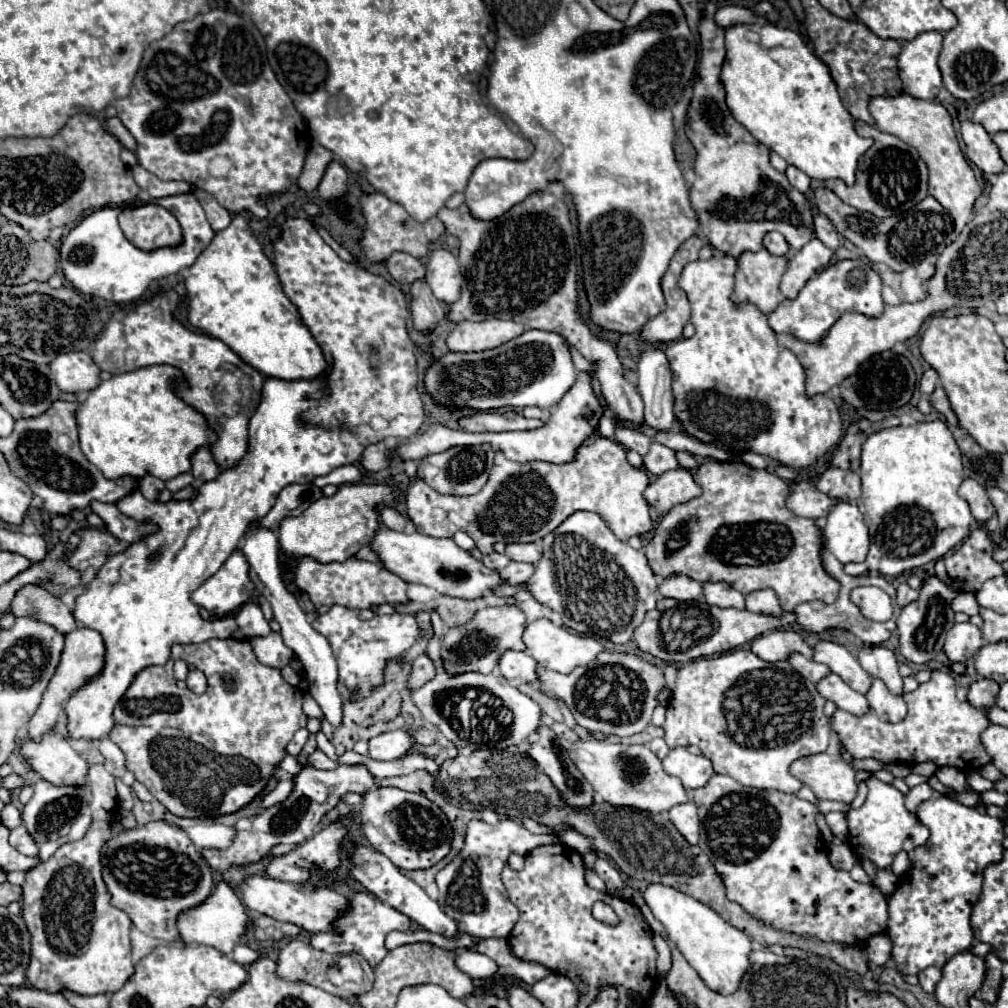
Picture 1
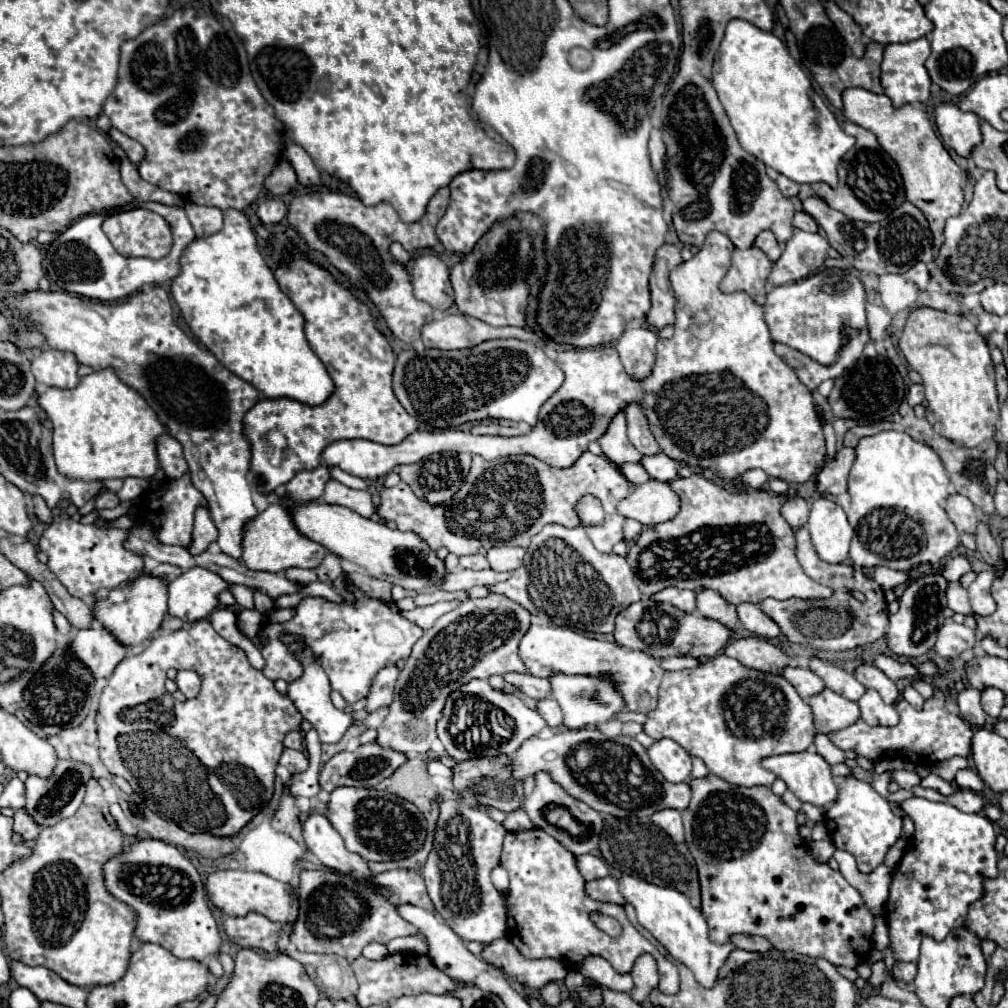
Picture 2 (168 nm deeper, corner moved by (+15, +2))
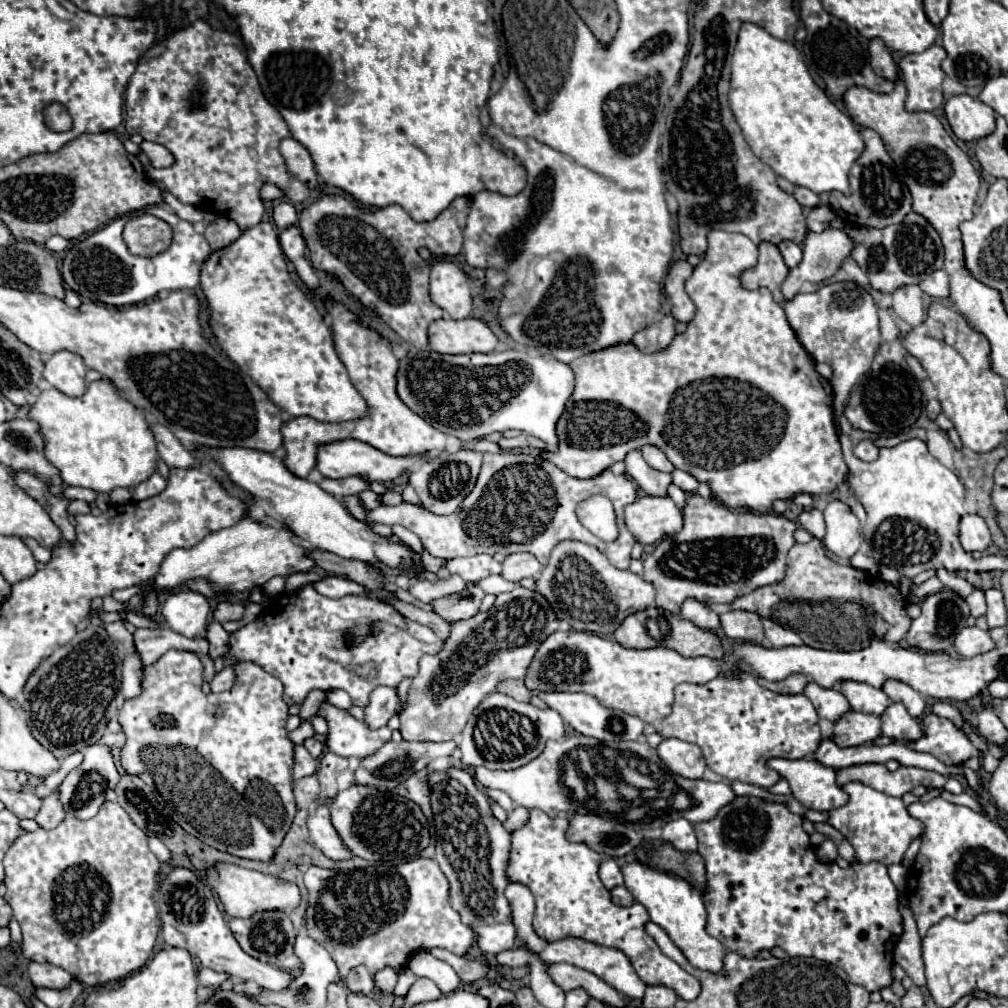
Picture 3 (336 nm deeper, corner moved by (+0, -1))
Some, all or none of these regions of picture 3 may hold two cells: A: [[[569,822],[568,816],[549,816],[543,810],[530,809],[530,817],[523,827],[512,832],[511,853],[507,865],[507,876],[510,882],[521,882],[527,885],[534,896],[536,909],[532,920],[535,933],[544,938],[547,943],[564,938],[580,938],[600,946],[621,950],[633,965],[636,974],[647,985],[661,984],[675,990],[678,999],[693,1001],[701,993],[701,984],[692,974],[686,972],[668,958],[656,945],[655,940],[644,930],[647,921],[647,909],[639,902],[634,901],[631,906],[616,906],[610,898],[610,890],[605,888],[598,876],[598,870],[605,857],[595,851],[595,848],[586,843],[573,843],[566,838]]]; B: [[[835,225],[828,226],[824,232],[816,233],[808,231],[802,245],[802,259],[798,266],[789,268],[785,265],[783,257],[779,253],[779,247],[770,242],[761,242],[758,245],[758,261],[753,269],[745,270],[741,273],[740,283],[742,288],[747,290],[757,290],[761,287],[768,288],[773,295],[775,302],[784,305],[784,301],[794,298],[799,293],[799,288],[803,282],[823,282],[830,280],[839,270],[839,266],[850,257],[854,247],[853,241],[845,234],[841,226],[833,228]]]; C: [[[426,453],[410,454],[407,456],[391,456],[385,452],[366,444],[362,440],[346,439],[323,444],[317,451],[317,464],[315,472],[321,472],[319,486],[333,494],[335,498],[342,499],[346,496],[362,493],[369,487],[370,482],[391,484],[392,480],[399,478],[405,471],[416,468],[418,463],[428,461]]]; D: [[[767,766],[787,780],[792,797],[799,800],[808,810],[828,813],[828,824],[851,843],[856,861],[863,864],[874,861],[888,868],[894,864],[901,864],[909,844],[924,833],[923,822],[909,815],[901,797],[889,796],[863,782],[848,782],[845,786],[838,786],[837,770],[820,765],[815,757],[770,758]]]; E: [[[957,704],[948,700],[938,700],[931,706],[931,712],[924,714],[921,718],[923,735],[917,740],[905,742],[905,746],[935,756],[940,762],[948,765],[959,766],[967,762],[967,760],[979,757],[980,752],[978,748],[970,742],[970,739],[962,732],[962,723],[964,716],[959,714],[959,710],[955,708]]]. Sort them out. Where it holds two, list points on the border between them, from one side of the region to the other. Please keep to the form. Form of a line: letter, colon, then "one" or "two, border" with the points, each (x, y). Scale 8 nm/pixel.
A: one
B: two, border (789, 268), (781, 284), (781, 293), (785, 300)
C: two, border (321, 477), (341, 478), (357, 475), (369, 482)
D: two, border (842, 786), (842, 789), (847, 794), (846, 802), (828, 813)
E: two, border (930, 712), (947, 717), (961, 729)

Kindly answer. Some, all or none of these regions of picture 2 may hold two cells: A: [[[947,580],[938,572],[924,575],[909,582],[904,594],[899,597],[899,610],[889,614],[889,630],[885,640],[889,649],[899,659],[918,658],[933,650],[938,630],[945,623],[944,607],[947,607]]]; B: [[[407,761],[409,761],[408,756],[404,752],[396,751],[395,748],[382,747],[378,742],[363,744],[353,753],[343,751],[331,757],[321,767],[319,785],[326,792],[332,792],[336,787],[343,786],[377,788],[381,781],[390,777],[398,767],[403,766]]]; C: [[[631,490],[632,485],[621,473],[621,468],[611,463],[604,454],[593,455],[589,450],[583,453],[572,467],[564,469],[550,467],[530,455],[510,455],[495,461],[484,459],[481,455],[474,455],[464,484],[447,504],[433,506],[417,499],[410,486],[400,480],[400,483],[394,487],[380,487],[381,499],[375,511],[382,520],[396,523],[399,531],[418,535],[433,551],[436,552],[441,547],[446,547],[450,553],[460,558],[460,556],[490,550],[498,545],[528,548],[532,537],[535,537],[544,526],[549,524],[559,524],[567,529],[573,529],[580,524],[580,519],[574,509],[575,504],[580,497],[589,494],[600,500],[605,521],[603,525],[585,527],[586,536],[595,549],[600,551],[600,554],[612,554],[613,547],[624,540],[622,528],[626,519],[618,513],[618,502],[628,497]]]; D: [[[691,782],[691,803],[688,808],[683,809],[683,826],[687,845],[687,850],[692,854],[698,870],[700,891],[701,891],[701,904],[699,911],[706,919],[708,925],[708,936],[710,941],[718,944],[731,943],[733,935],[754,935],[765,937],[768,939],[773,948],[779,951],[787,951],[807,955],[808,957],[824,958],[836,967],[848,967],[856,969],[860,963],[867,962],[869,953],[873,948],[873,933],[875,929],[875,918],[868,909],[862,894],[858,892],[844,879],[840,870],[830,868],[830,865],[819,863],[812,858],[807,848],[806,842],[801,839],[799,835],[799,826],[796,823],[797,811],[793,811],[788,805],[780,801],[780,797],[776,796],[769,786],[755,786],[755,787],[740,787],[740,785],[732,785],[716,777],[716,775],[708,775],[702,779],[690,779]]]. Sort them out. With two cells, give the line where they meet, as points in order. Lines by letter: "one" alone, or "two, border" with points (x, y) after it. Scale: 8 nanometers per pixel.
A: one
B: one
C: one
D: one

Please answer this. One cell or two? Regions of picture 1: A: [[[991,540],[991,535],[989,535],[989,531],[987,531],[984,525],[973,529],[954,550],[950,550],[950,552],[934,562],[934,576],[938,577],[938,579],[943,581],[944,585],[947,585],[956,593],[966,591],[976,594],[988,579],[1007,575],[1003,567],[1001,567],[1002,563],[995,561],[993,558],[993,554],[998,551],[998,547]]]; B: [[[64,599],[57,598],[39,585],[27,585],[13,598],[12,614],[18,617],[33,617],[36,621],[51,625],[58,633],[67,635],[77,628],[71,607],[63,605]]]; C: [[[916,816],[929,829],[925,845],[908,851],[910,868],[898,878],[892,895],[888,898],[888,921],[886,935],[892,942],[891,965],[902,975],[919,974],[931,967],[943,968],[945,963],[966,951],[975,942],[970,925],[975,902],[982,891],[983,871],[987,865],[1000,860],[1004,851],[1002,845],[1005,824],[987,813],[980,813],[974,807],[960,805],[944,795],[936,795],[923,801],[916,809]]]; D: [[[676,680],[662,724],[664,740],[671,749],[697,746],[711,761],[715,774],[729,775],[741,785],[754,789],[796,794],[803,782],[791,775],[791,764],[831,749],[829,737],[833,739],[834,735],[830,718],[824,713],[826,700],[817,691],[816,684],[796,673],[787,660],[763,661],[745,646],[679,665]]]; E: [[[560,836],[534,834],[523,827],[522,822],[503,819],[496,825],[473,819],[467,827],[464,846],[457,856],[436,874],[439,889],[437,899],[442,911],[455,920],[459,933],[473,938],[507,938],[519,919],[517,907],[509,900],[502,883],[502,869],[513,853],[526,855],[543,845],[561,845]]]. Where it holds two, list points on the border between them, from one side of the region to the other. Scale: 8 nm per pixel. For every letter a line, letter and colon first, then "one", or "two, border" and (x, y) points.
A: one
B: one
C: one
D: one
E: one

